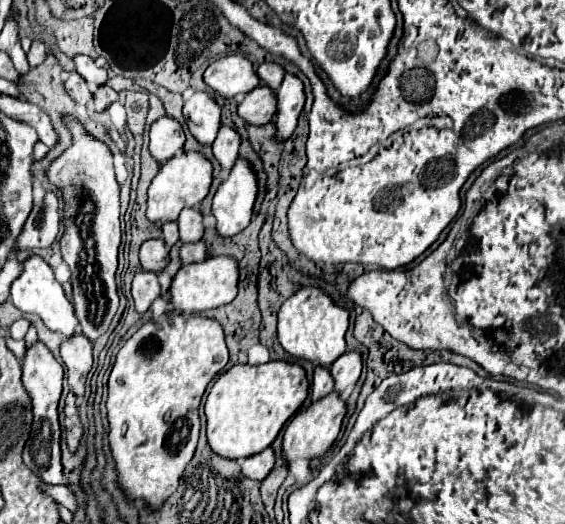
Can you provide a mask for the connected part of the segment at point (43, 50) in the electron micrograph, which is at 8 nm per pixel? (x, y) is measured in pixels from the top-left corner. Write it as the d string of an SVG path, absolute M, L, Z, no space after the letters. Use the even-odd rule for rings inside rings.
M31 45L29 53L27 53L27 59L29 59L29 65L31 67L37 67L45 61L45 55L47 55L47 47L45 45Z

